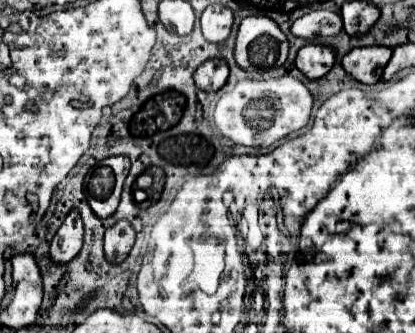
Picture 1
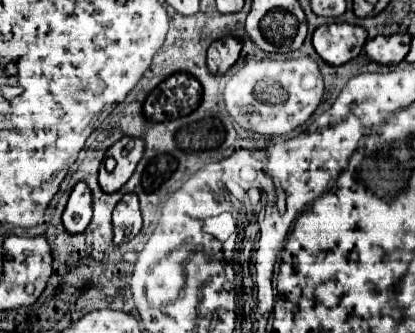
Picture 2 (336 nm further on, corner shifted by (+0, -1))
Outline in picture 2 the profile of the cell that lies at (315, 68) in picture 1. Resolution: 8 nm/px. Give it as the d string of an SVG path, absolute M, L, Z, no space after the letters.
M325 24L313 34L313 46L317 54L331 66L341 66L361 54L367 40L367 32L361 26L351 24Z

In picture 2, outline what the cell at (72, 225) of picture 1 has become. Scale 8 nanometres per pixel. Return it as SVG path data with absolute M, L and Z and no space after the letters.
M79 182L71 196L69 202L63 210L63 226L69 234L79 234L87 228L91 222L91 190L83 182Z

